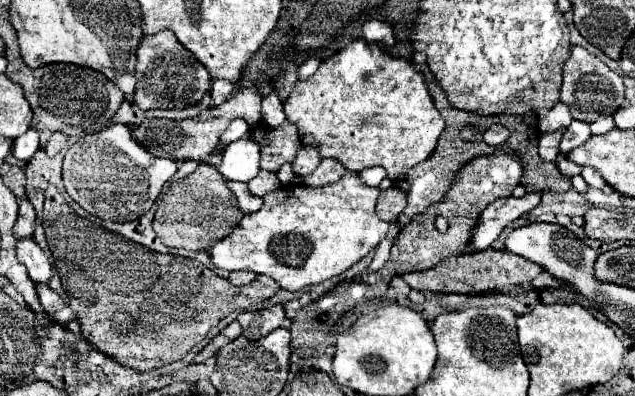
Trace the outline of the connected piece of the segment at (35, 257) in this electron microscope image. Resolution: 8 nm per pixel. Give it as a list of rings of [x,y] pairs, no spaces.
[[[32,237],[18,239],[18,243],[16,243],[16,255],[18,255],[18,261],[22,265],[26,265],[28,275],[30,275],[30,279],[34,283],[48,283],[48,279],[50,279],[48,257],[44,255],[44,251],[40,249],[40,245]]]

